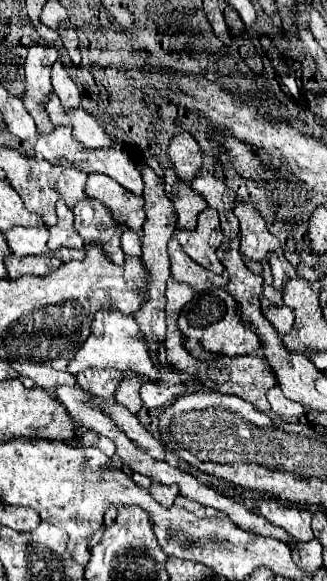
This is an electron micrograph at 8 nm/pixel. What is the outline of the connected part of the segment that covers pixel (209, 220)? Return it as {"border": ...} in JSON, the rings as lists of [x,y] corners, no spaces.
{"border":[[[207,208],[199,214],[199,222],[197,222],[197,230],[193,232],[185,232],[185,230],[177,230],[175,238],[181,242],[183,250],[203,268],[221,274],[225,268],[221,266],[219,258],[217,258],[217,248],[223,242],[223,232],[219,228],[219,216],[215,210]]]}

